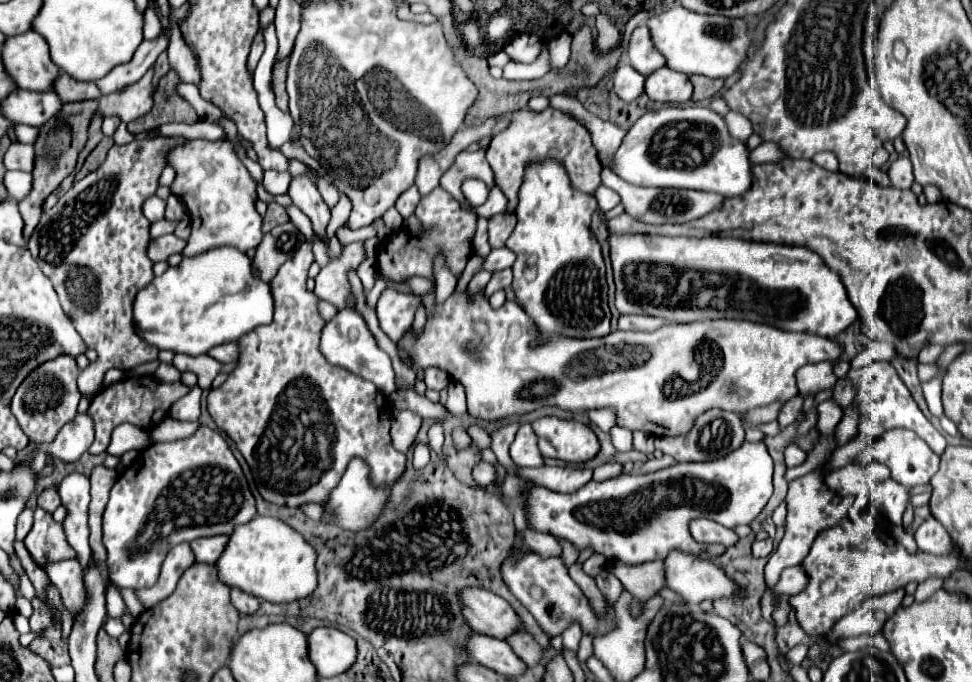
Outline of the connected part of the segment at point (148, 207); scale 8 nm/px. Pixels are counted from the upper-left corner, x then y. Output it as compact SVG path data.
M153 194L153 196L149 196L149 198L145 200L145 204L143 204L143 214L145 214L145 218L147 218L149 222L157 222L157 220L161 220L161 218L165 216L165 208L167 208L167 200L163 200L163 198L159 198L157 194Z

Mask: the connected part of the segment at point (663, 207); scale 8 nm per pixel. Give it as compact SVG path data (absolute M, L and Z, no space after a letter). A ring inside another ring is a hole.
M609 168L601 170L601 182L603 186L615 190L621 198L621 206L625 208L625 212L629 216L633 216L639 222L647 222L647 224L681 224L681 222L691 222L699 216L705 216L707 212L711 212L711 208L717 208L723 198L719 194L707 194L707 192L699 192L699 190L675 190L675 188L643 188L643 186L635 186L629 184L625 180L621 180L619 176L615 176Z

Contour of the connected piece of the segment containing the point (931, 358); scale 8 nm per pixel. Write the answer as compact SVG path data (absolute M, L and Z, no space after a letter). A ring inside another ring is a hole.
M927 346L927 348L923 348L923 350L919 352L917 360L919 360L919 362L935 362L935 360L939 358L939 354L943 352L943 348L945 348L945 346Z

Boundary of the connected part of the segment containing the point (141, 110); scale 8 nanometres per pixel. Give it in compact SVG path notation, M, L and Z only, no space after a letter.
M153 66L147 70L147 74L131 84L125 86L119 92L111 92L99 98L99 112L103 116L119 116L123 122L133 122L145 114L151 112L153 108Z

